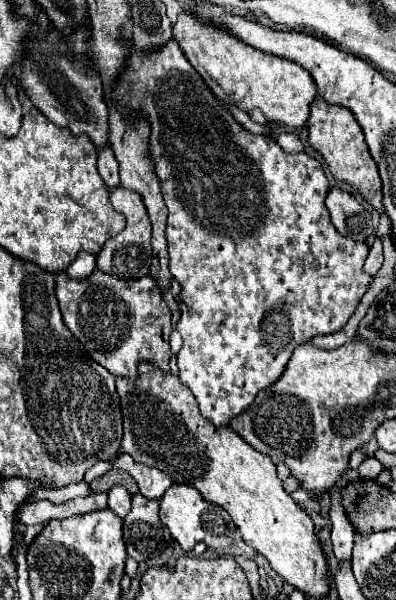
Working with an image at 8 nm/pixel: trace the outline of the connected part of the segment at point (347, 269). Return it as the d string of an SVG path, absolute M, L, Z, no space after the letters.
M175 39L167 41L165 45L149 51L137 51L135 47L129 49L129 63L125 63L123 71L117 75L113 89L111 89L111 103L121 113L121 117L127 123L133 123L133 119L147 119L151 133L149 133L149 157L155 169L155 175L159 177L161 191L165 205L169 209L169 221L167 221L167 243L169 243L169 269L171 275L181 285L181 295L177 297L181 319L177 323L177 329L183 337L183 347L177 353L177 365L179 365L179 379L183 385L191 389L195 395L201 415L207 417L215 425L227 425L235 415L239 415L249 403L253 403L255 395L275 383L275 379L281 377L291 353L295 347L307 343L315 335L329 335L341 331L351 315L355 313L361 297L367 293L373 277L363 271L363 263L367 259L369 247L365 243L357 243L351 239L345 239L339 235L329 221L329 211L325 207L325 195L329 191L329 181L325 177L325 171L321 163L307 153L285 153L275 139L267 135L253 135L249 133L241 123L233 119L233 115L223 107L223 103L213 95L213 91L207 87L207 83L201 79L201 75L191 67L187 57L183 55L181 47Z

